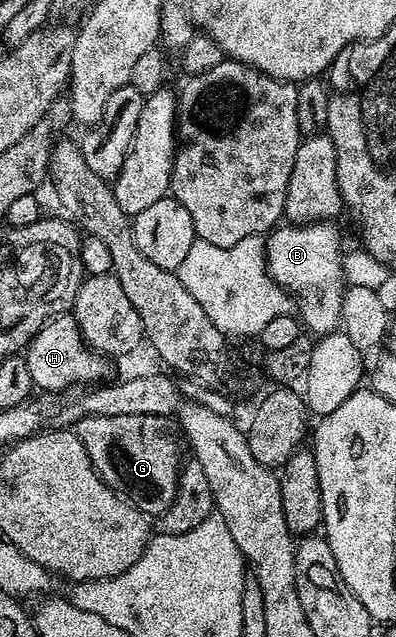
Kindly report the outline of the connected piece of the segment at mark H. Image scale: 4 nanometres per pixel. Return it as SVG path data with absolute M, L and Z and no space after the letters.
M73 314L57 315L43 325L24 351L28 373L32 373L35 388L41 391L66 391L77 383L98 385L110 371L111 360L87 343Z

